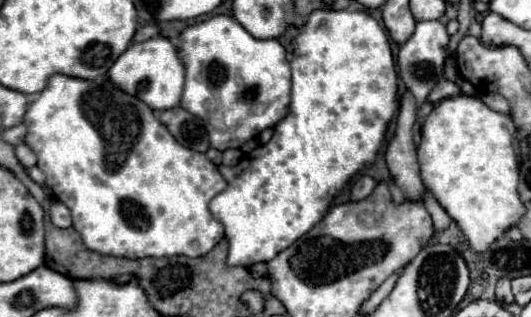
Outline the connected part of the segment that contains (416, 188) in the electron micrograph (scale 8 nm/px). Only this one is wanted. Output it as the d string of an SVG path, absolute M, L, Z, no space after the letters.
M405 91L401 97L401 107L397 115L397 129L395 129L393 139L389 141L385 161L391 171L391 177L405 191L405 197L421 201L425 193L425 185L419 177L417 149L413 141L415 121L417 121L415 97L411 95L411 91Z

